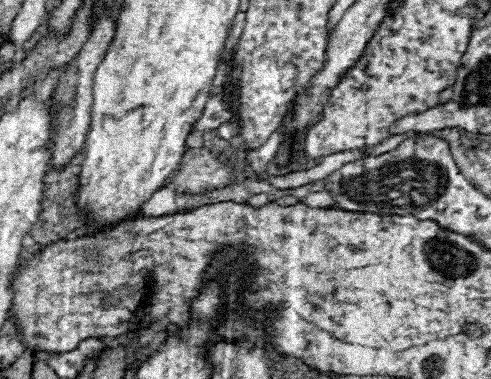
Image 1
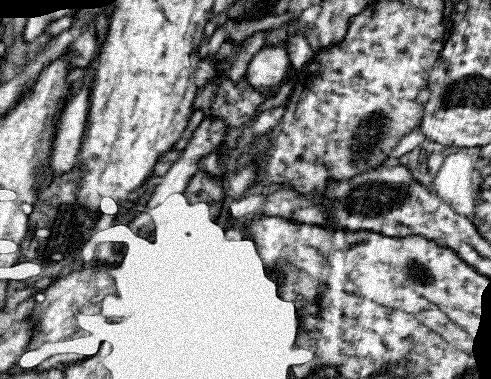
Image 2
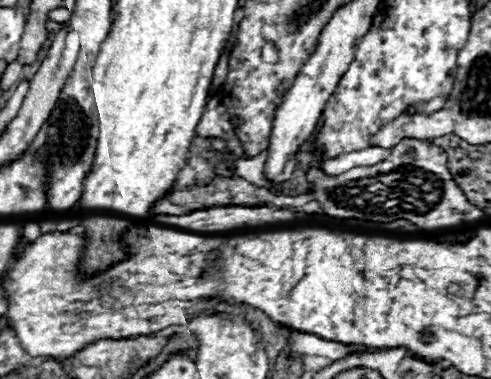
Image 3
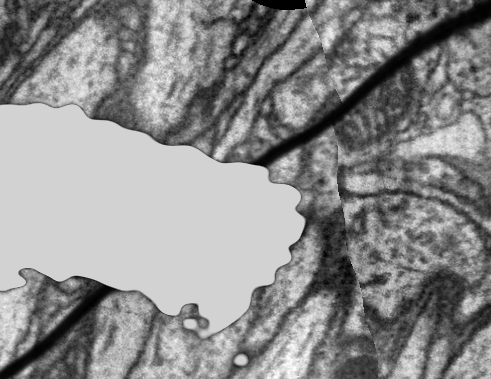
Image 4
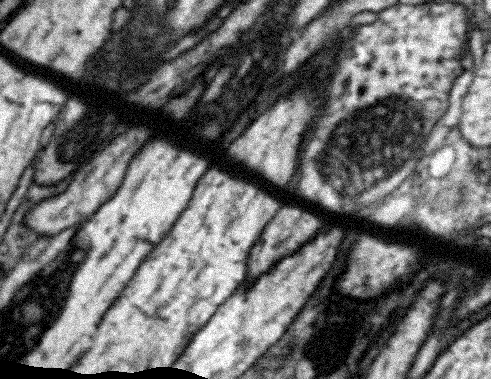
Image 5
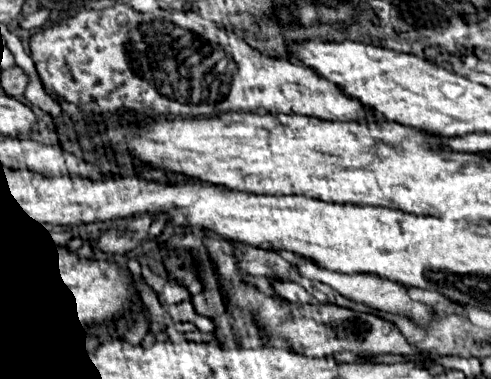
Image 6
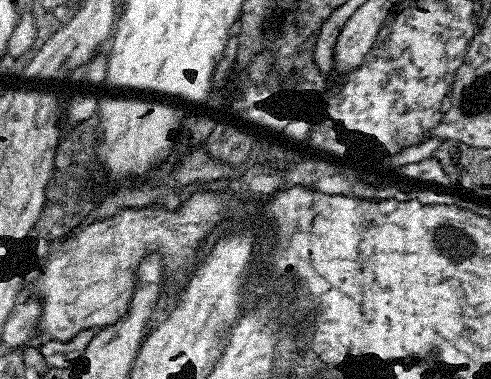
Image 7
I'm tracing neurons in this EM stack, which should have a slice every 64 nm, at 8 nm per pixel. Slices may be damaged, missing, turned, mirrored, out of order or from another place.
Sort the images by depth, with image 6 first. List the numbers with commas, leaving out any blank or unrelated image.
6, 5, 4, 2, 7, 1, 3

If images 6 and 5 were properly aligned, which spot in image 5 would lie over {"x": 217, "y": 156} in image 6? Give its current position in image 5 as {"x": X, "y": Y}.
{"x": 264, "y": 145}

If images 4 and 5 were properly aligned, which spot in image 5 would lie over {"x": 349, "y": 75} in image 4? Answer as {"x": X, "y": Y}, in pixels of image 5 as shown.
{"x": 340, "y": 80}

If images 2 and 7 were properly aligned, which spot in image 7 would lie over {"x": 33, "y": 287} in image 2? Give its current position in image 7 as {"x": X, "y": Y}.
{"x": 58, "y": 246}

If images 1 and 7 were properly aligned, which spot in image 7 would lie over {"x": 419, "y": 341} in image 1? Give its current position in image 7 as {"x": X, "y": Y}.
{"x": 422, "y": 329}

